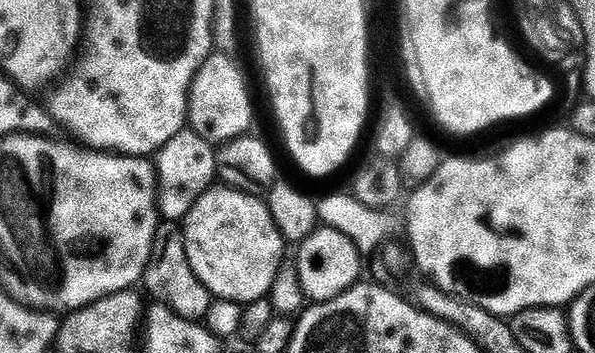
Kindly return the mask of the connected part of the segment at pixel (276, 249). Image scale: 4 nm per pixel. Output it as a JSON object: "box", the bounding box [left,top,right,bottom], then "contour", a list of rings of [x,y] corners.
{"box":[182,188,284,304],"contour":[[[212,188],[192,208],[184,220],[182,235],[186,241],[188,264],[200,276],[215,299],[226,298],[230,302],[245,304],[267,297],[273,288],[277,272],[284,259],[284,239],[270,215],[270,207],[261,197],[243,194],[241,190]]]}

